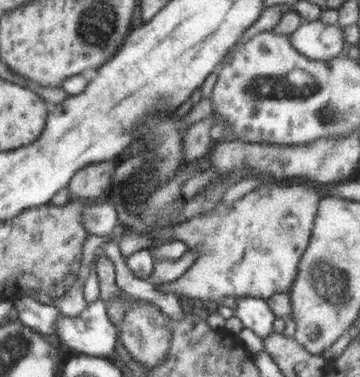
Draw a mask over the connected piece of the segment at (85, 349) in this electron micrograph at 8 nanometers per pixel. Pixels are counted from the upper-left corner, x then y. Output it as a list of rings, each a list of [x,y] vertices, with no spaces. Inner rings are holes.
[[[99,298],[88,304],[79,317],[61,315],[57,325],[57,342],[67,349],[94,357],[111,359],[116,354],[119,328],[106,313],[107,305]]]

